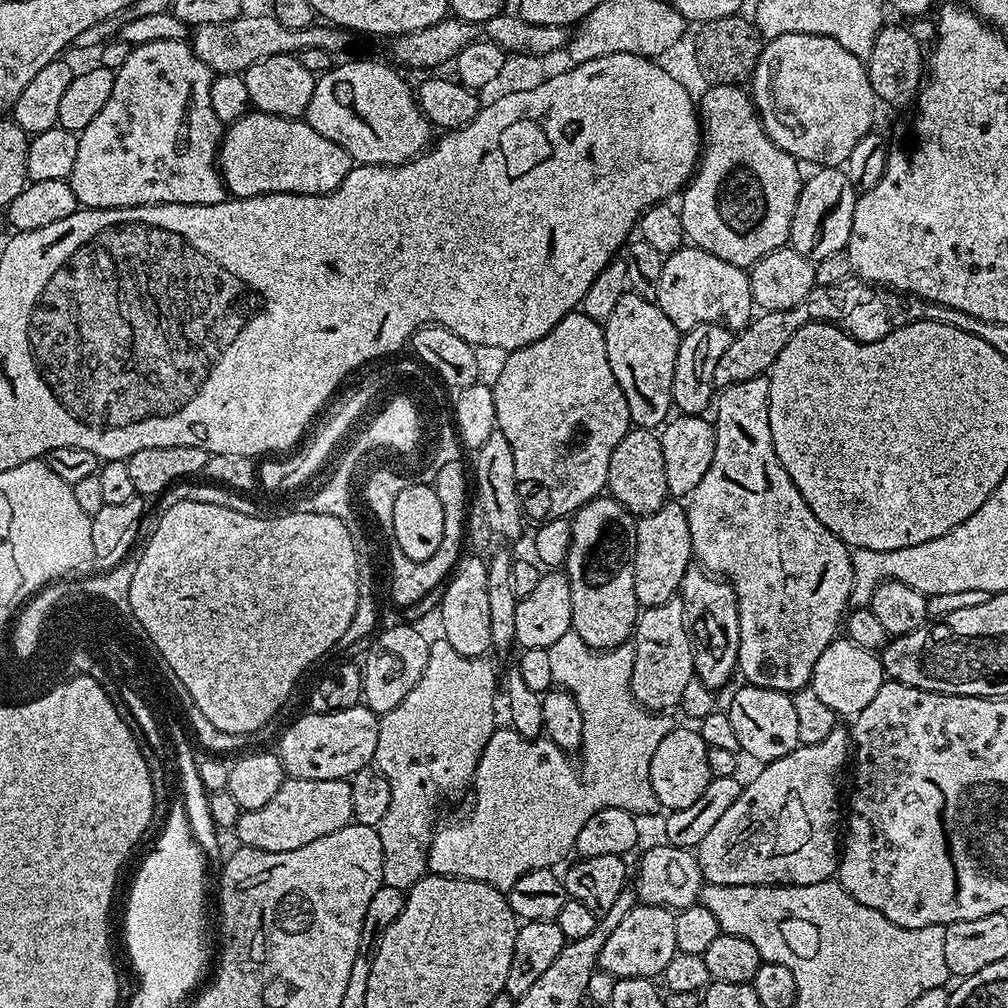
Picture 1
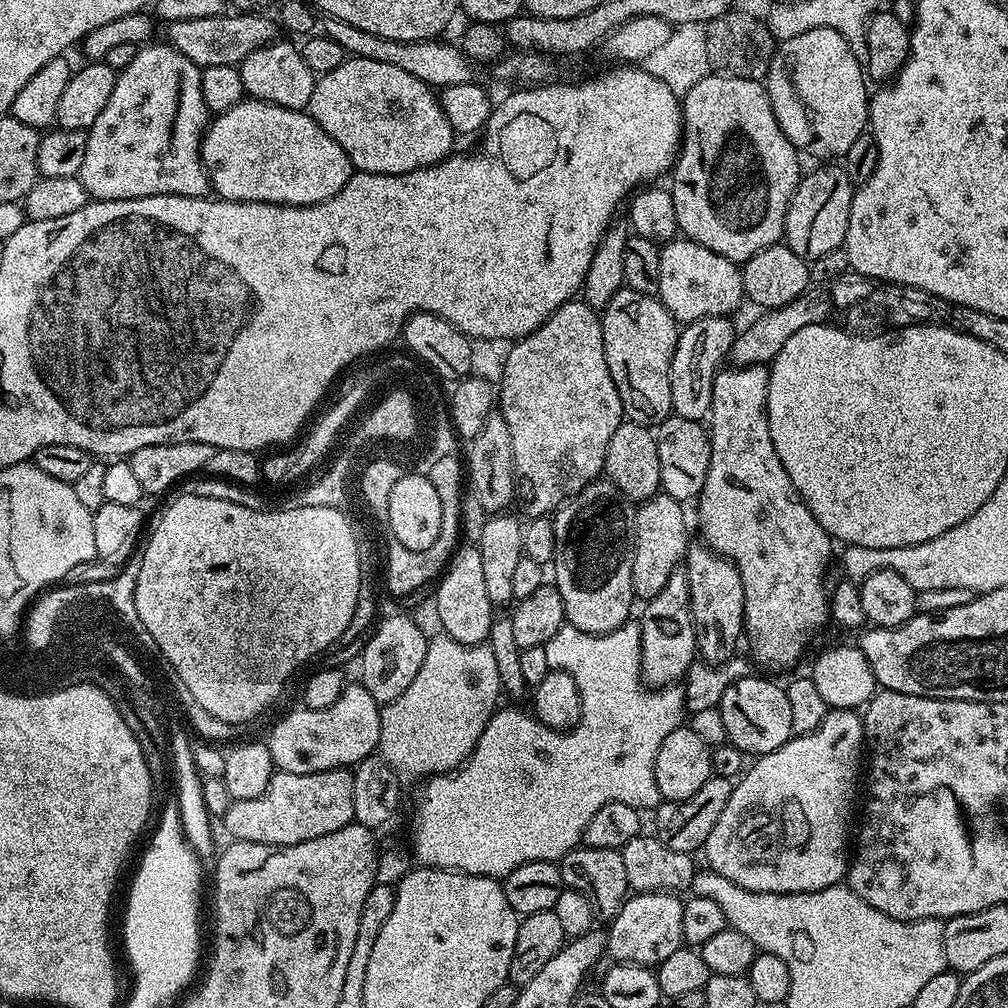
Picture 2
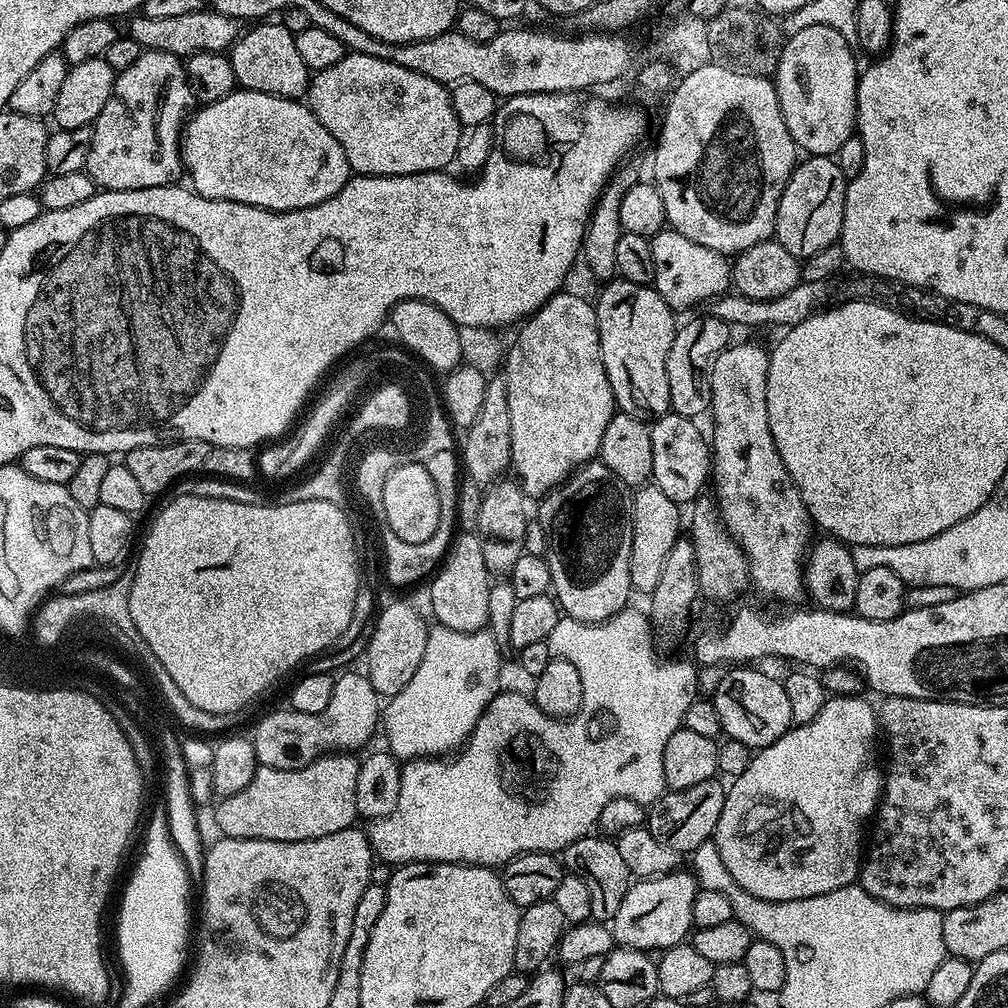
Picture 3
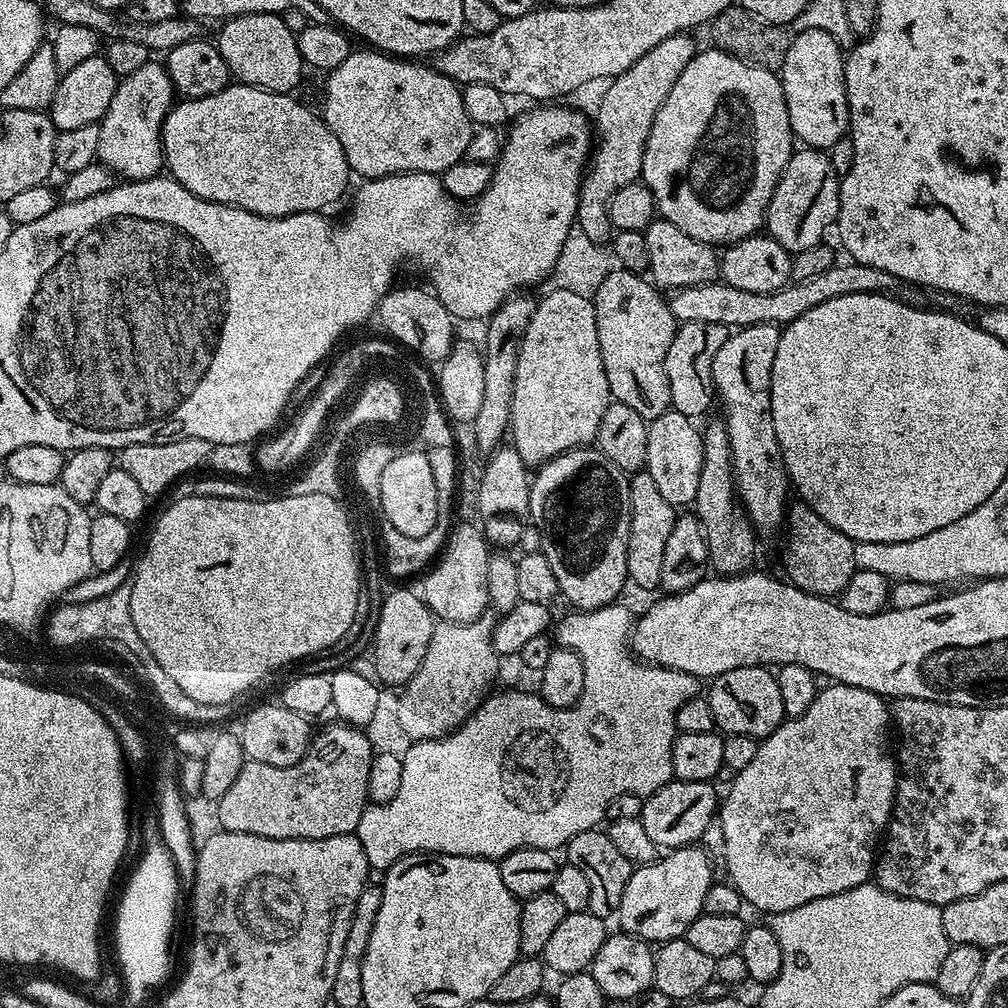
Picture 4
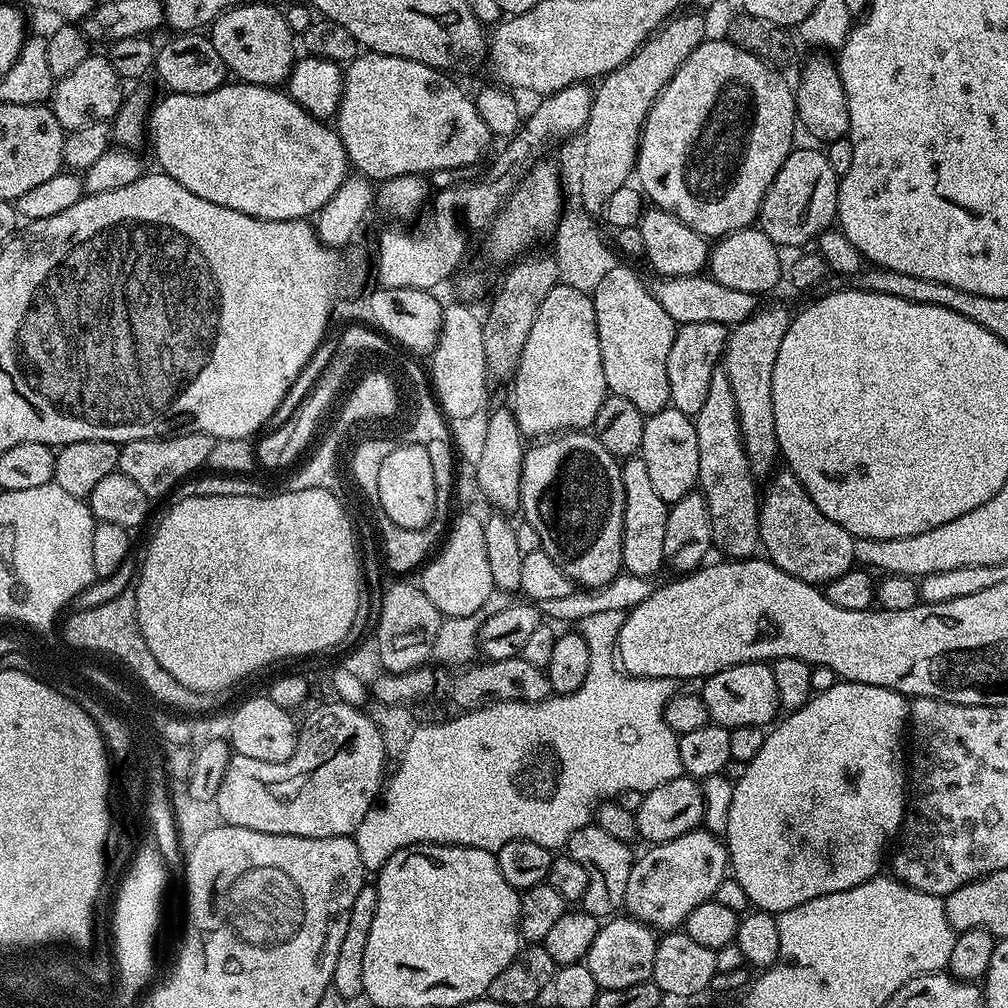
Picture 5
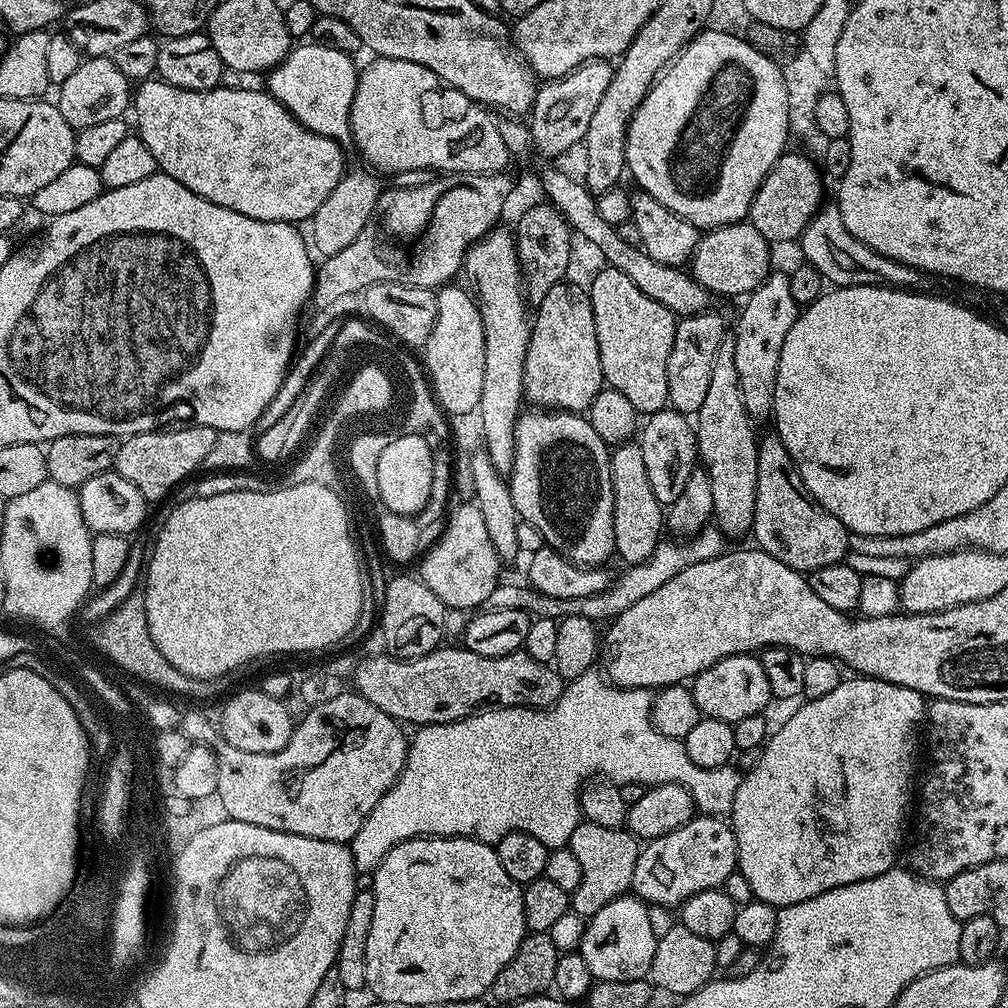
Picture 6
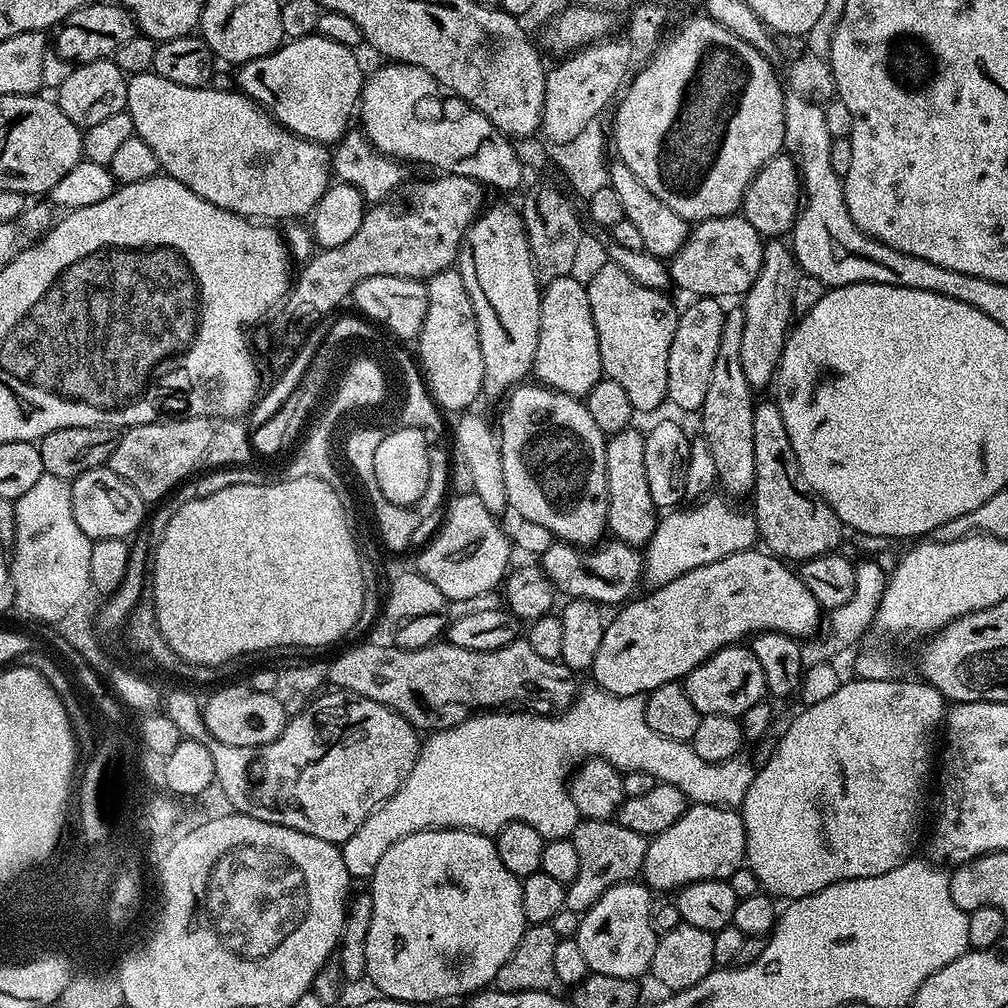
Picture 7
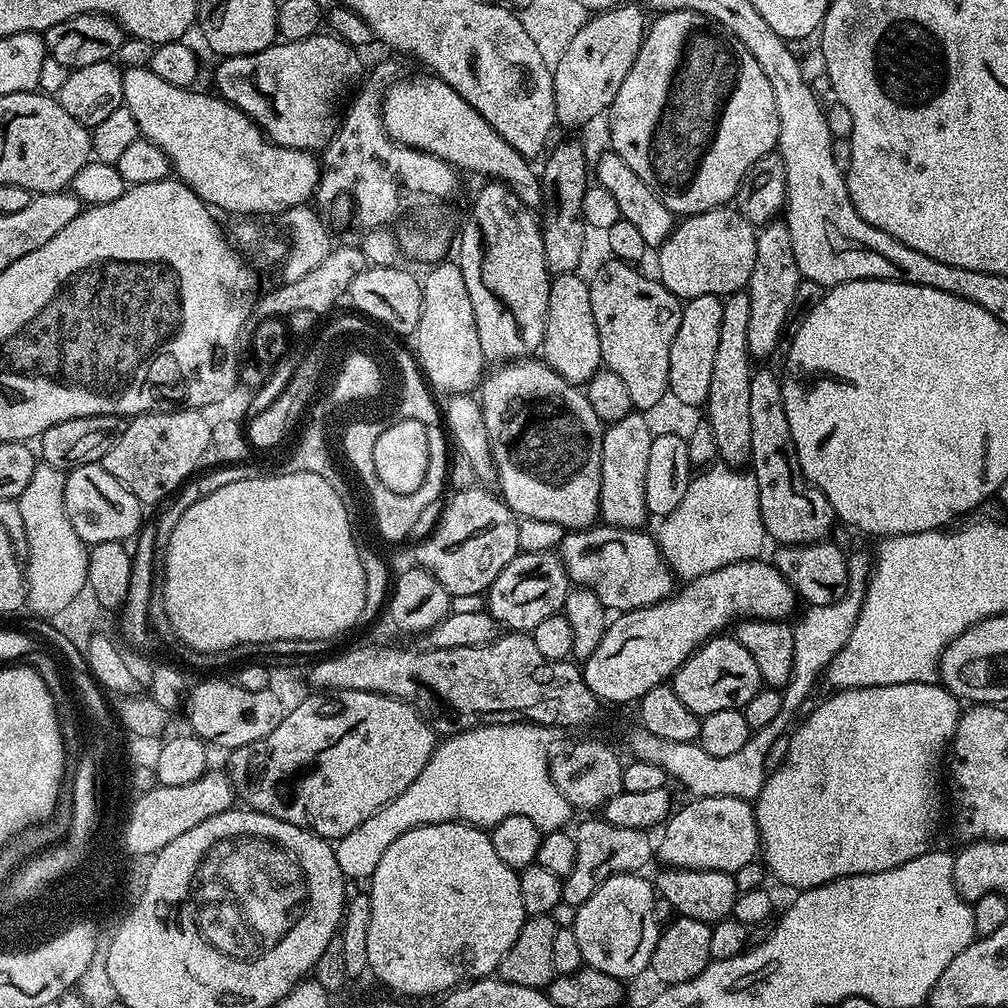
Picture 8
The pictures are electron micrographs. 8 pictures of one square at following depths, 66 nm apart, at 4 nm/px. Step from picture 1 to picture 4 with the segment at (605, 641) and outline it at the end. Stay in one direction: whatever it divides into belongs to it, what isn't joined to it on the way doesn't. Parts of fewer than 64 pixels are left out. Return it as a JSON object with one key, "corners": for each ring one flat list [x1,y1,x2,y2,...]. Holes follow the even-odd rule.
{"corners":[[585,446,583,448,572,448,568,452,563,452,561,456,555,456,553,460,548,460,545,464,539,465,535,469,534,475,530,480,530,510,528,511,528,519,531,527,538,530,540,535,540,552,550,564,553,570,554,578,560,587,559,595,565,596,569,600,573,609,589,612,590,610,598,610,607,604,617,603,621,599,620,591,623,590,624,584,629,583,628,571,626,570,626,550,630,546,630,486,628,485,629,473,622,471,618,466,614,466,614,462,610,462,610,458,606,458,606,454,602,454,599,447]]}

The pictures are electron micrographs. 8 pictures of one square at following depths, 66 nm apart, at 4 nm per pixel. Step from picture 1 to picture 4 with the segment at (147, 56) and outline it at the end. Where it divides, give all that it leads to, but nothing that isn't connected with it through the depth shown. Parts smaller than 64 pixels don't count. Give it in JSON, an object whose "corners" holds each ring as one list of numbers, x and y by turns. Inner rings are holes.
{"corners":[[150,62,142,66,139,70,134,70,134,74,123,77,117,83,114,90,114,99,111,100,106,114,99,122,98,130,98,154,96,160,106,168,111,168,117,177,125,181,149,180,151,176,161,175,164,163,164,120,168,116,168,111,174,103,174,87,171,76,165,65,158,62]]}

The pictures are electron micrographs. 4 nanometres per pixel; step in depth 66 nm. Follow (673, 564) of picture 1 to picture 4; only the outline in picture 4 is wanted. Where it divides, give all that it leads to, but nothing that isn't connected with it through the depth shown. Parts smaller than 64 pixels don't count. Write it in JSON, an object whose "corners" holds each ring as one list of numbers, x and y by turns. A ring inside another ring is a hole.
{"corners":[[641,470,629,479,630,486,630,546,626,550,626,570,629,581,640,588,660,588,662,576,662,557,666,551,666,541,670,538,670,530,674,530,677,509,662,493,654,478,650,478,647,470]]}

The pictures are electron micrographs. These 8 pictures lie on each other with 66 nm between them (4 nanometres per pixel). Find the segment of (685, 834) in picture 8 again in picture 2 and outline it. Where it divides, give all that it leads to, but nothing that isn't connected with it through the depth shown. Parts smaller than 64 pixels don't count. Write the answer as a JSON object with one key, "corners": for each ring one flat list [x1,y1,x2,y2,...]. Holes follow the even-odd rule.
{"corners":[[642,892,629,895,618,914,611,917,606,931,608,935,607,955,616,962,658,966,684,944,682,914,684,900,670,892]]}

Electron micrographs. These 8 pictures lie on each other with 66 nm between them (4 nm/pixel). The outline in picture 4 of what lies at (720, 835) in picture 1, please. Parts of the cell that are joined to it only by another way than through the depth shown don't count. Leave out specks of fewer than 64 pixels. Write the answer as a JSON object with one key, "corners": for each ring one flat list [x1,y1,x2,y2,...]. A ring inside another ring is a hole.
{"corners":[[835,682,821,687,817,691,814,702,810,702,810,710,801,716,785,719,770,735,763,737,758,746,758,754,754,754,750,766,731,778,732,785,728,788,728,797,723,797,718,808,718,819,722,826,724,839,724,855,722,863,728,867,727,879,740,891,745,905,757,908,760,912,775,914,782,910,794,910,794,906,806,906,806,902,814,902,814,898,826,898,830,894,842,894,859,884,869,883,874,872,878,855,878,845,885,835,888,820,892,816,892,807,896,801,896,781,898,764,893,753,888,752,888,728,890,732,890,704,885,697,874,694,870,690,862,690,858,686,837,684]]}

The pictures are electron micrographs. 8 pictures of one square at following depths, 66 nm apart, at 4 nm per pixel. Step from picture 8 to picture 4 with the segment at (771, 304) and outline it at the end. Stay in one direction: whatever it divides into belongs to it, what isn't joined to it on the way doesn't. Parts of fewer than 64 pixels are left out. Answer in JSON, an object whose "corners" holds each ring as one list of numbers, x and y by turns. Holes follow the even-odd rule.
{"corners":[[759,324,733,331,714,354,712,382,718,404,724,407,722,419,728,431,732,473,736,475,738,503,757,533,772,532,783,525,789,507,788,471,774,434,774,418,770,410,770,386,774,354,778,350,781,329,774,324]]}

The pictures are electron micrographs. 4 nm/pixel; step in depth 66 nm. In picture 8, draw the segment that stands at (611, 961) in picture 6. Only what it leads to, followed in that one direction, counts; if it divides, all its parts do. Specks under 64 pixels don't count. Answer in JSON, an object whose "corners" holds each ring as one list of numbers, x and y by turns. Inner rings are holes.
{"corners":[[635,872,606,878,606,882,602,882,602,886,598,886,598,890,594,890,594,894,577,907,571,926,574,938,578,938,585,965,625,982,631,981,631,976,649,971,654,946,662,931,661,921,656,921,658,893,653,881,644,878]]}

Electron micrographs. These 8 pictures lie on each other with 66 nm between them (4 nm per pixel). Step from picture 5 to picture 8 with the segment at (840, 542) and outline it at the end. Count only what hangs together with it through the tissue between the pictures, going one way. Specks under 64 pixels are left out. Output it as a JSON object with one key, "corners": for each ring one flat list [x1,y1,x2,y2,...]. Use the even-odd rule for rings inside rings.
{"corners":[[757,367,750,378,750,471,758,484,761,498,762,522,767,535,776,539,777,545,819,544,827,541,832,532,832,524,837,523,836,512,830,506,826,494,818,490,806,478,798,462,798,450,794,446,794,434,790,434,790,421,786,419,786,402,782,402,782,380,768,368]]}

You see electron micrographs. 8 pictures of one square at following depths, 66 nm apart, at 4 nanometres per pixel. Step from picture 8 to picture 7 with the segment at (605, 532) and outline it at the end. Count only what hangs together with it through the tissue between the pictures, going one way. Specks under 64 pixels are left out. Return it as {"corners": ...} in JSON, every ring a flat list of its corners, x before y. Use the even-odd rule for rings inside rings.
{"corners":[[608,538,599,546,588,547,554,542,540,557,540,567,547,574,549,582,557,593,564,595,565,592,565,597,574,600,593,600,601,606,607,606,607,604,620,606,637,595,636,587,641,587,644,575,644,561,645,557,633,545,623,544,621,540,615,538]]}

